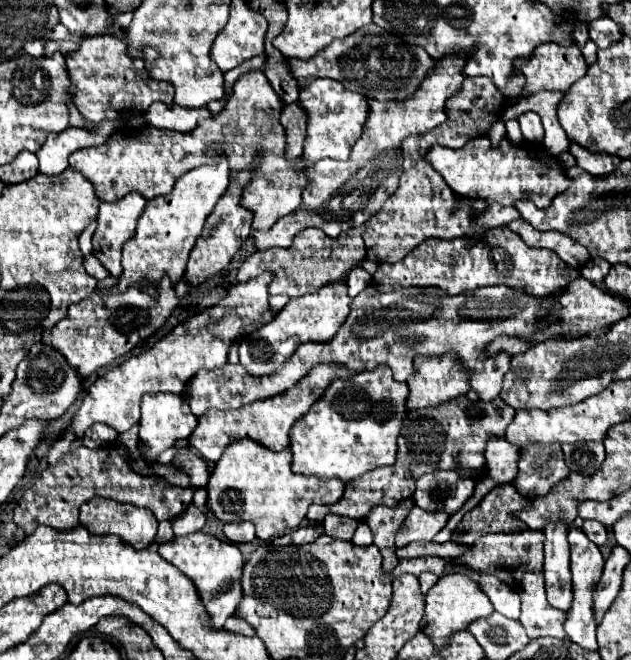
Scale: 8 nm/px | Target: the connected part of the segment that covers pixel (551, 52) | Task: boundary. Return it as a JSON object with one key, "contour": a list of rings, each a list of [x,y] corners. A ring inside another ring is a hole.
{"contour":[[[576,41],[572,45],[560,45],[560,43],[548,43],[548,45],[540,45],[540,49],[532,51],[532,57],[528,57],[528,61],[516,61],[516,69],[520,69],[520,73],[524,73],[526,83],[524,83],[524,93],[520,93],[520,97],[528,97],[536,91],[562,91],[566,93],[580,77],[584,77],[584,73],[588,71],[588,63],[584,61],[584,55],[580,51],[580,47],[576,45]]]}

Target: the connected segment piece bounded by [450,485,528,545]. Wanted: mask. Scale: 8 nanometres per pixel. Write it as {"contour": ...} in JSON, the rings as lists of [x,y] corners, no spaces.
{"contour":[[[514,485],[494,487],[478,507],[468,511],[452,533],[452,543],[472,545],[474,539],[486,533],[520,533],[526,525],[514,517],[514,509],[526,507],[526,499]]]}

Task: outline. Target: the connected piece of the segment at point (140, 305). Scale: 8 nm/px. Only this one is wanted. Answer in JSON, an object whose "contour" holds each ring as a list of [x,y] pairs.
{"contour":[[[168,277],[158,283],[158,299],[148,297],[148,293],[140,291],[136,285],[116,295],[96,291],[92,293],[92,297],[72,305],[72,309],[68,309],[68,315],[42,335],[42,341],[62,353],[68,365],[72,365],[76,373],[84,379],[92,375],[92,371],[96,371],[98,367],[110,365],[114,359],[126,355],[138,343],[156,333],[176,307],[178,297]]]}

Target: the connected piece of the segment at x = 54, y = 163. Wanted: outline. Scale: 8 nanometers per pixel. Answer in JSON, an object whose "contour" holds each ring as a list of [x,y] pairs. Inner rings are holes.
{"contour":[[[102,121],[96,125],[96,133],[88,133],[84,129],[66,129],[64,133],[48,135],[44,145],[36,151],[40,171],[46,175],[56,175],[64,171],[70,153],[90,145],[102,145],[114,131],[116,131],[114,121]]]}

